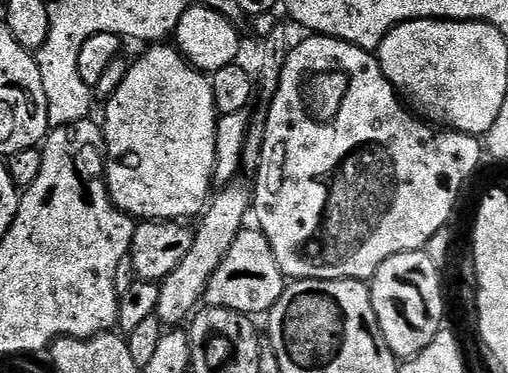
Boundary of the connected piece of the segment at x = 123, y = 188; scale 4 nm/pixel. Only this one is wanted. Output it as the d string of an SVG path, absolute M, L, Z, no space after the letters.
M153 44L149 51L142 56L138 62L134 61L130 65L127 76L119 84L119 88L108 99L105 106L105 122L103 121L103 138L107 143L107 154L113 159L107 162L107 185L109 187L109 197L120 210L124 210L130 216L136 216L141 220L189 220L192 214L200 215L206 209L210 201L211 193L214 189L213 170L219 161L219 143L217 132L219 129L219 111L217 108L217 98L213 94L213 83L202 71L197 70L190 63L189 59L181 53L180 49L173 50L169 44Z

